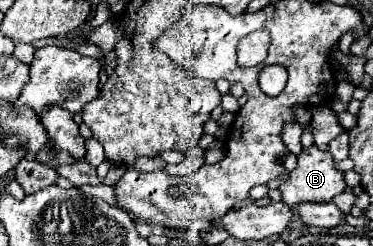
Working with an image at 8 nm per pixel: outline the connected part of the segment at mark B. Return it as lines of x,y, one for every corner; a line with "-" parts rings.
311,145
309,149
303,149
297,159
297,167
279,187
285,205
293,207
307,201
325,203
345,191
343,173
335,169
335,161
327,151

